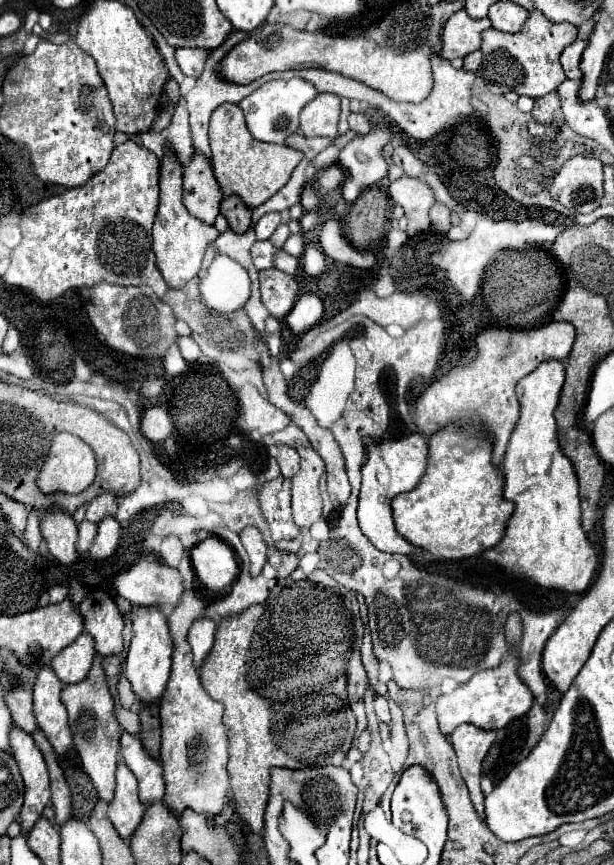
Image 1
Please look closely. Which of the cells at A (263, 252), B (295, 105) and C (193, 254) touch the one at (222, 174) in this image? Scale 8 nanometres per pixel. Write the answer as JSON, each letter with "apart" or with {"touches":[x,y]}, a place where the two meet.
{"A":"apart","B":{"touches":[252,133]},"C":"apart"}

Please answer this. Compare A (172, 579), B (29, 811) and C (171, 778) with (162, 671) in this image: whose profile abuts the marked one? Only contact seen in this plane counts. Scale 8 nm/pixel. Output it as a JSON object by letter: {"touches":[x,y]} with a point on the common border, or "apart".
{"A":{"touches":[156,606]},"B":"apart","C":{"touches":[172,656]}}

